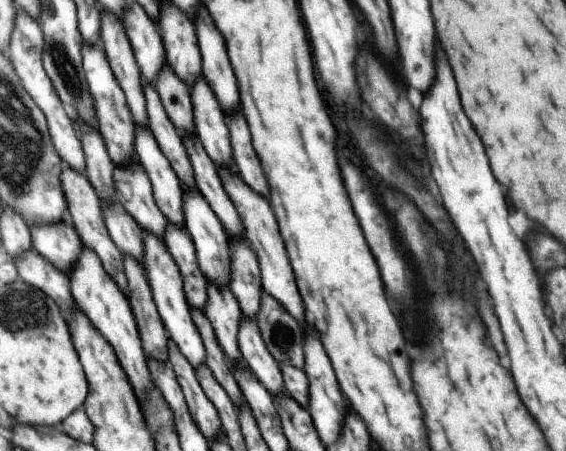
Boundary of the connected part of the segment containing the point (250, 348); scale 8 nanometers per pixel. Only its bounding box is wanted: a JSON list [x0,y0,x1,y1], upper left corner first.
[236,316,285,395]

